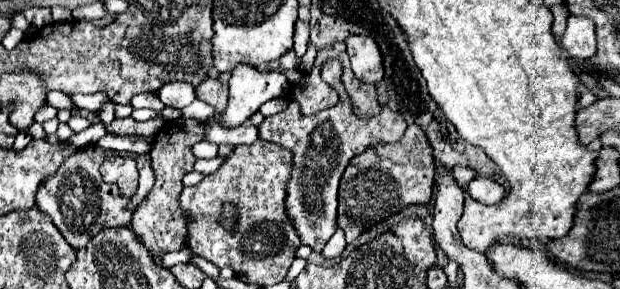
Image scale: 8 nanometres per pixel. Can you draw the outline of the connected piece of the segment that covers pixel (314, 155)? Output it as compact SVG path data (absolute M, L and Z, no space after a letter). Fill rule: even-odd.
M327 60L321 69L322 79L335 88L339 96L339 102L333 108L305 116L301 114L299 102L289 102L283 112L265 118L265 122L259 126L259 138L289 148L295 154L293 176L287 188L287 208L289 218L301 236L301 244L309 244L313 250L323 250L337 228L337 188L349 160L365 152L369 146L399 142L407 130L403 116L389 110L387 106L383 106L381 114L371 120L357 118L351 110L349 96L341 81L342 72L339 60Z

